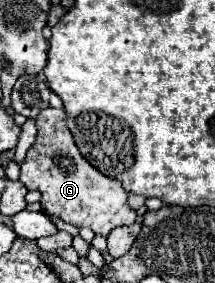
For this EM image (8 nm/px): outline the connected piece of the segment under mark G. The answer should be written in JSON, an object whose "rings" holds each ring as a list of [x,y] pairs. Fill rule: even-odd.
{"rings":[[[47,108],[37,118],[37,140],[29,148],[19,180],[27,190],[41,192],[41,206],[45,214],[57,216],[77,228],[91,228],[95,234],[107,236],[115,226],[127,226],[135,222],[137,212],[127,204],[127,190],[113,178],[99,174],[79,152],[73,136],[67,128],[65,110]]]}

